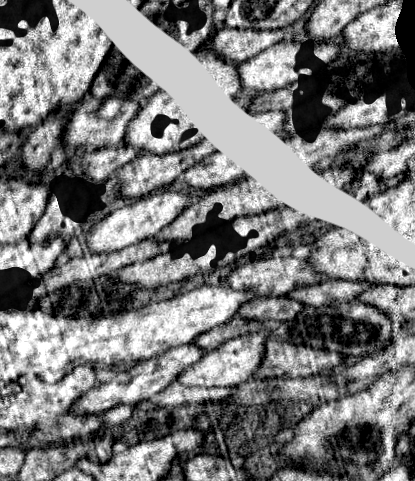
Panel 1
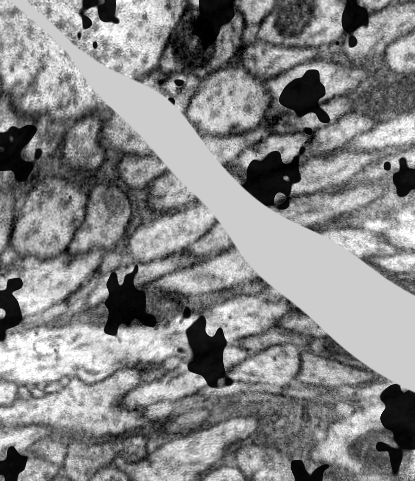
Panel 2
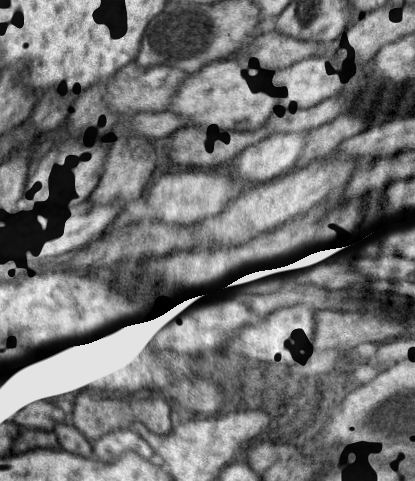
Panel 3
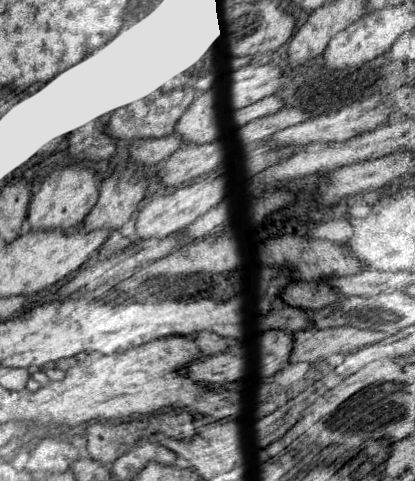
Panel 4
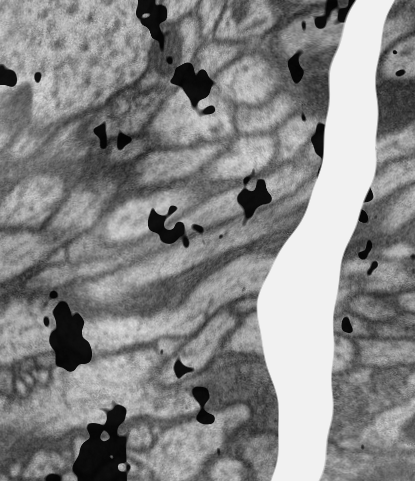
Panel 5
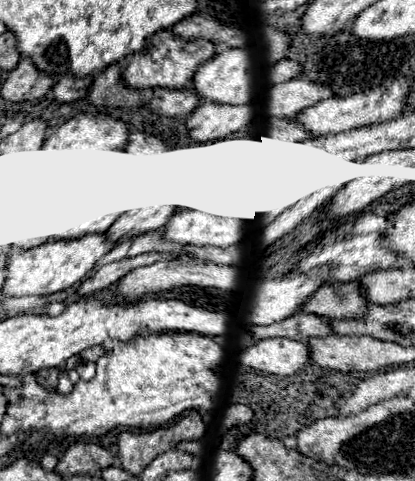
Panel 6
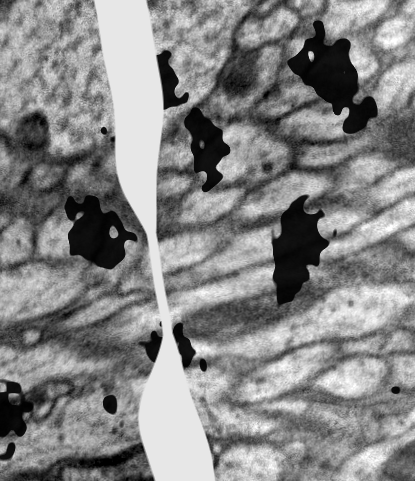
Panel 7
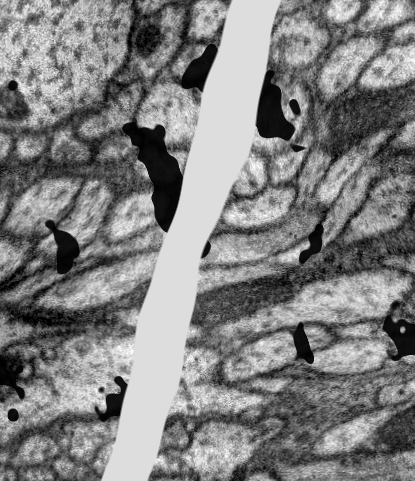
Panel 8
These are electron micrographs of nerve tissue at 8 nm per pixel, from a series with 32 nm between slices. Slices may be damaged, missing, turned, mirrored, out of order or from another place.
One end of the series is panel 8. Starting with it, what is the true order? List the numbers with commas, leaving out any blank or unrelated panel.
8, 7, 6, 5, 4, 3, 2, 1

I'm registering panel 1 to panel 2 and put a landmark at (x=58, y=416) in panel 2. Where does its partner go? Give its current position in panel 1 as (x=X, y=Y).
(x=14, y=424)

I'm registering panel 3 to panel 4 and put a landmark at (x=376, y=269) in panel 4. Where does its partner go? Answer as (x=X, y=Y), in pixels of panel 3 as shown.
(x=406, y=255)

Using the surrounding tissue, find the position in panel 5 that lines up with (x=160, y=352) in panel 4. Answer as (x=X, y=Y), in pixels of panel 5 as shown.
(x=128, y=365)

